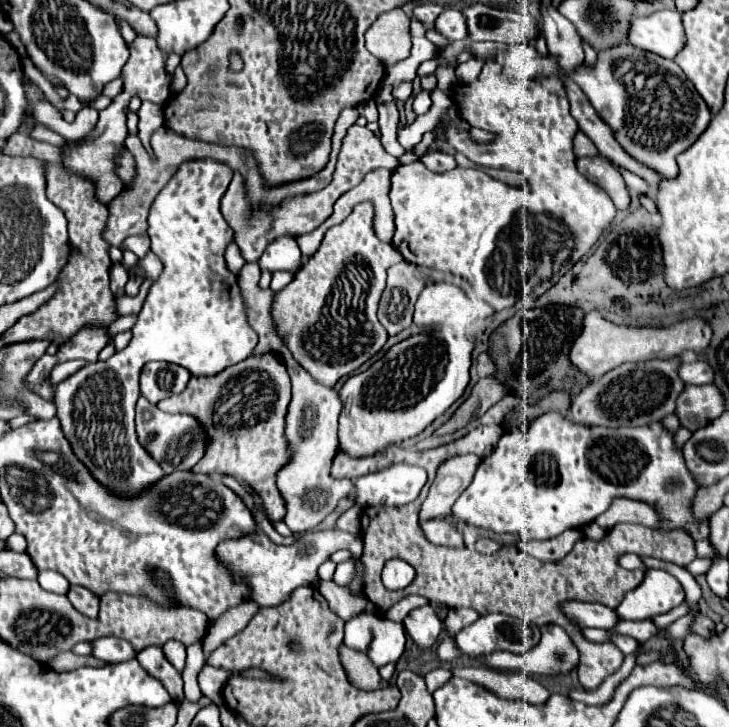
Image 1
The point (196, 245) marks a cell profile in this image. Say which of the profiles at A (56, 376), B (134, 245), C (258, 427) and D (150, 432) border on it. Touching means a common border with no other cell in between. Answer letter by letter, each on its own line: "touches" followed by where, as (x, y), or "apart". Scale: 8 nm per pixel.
A: touches (70, 375)
B: touches (149, 241)
C: touches (221, 370)
D: touches (141, 444)

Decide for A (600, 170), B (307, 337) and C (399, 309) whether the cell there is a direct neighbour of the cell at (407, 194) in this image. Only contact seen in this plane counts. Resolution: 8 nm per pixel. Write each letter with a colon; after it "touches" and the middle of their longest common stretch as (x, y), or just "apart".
A: touches (596, 185)
B: touches (398, 251)
C: touches (421, 265)

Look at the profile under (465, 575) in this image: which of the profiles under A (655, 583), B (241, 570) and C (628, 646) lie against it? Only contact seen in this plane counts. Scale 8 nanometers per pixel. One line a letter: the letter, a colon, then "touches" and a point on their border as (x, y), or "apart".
A: touches (631, 590)
B: touches (363, 544)
C: touches (618, 648)

